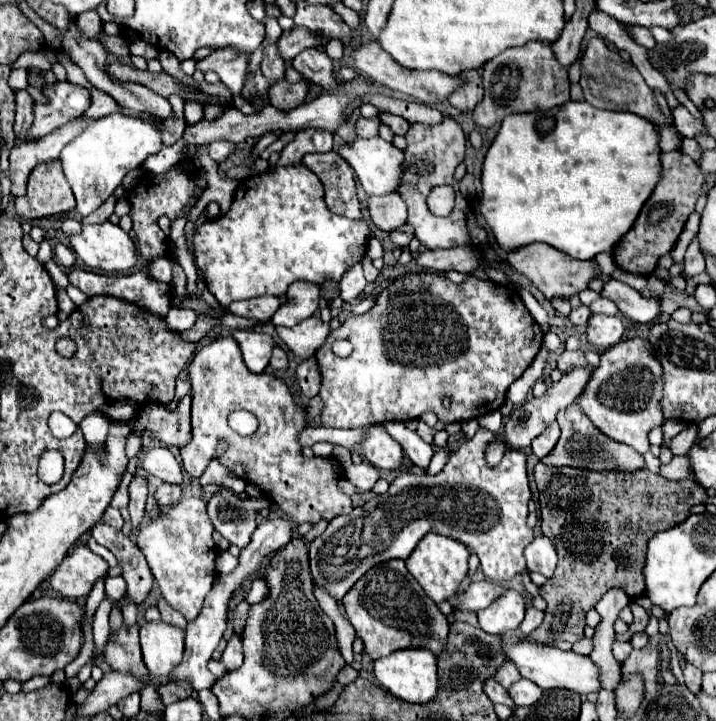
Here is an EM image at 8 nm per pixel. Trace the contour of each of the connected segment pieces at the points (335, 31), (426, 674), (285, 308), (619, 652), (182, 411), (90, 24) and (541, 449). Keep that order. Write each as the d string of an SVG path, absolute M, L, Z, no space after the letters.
M307 1L297 3L297 15L293 17L295 25L315 29L323 33L323 45L329 39L341 39L343 45L351 41L353 33L349 25L327 5L309 5Z
M403 649L375 661L375 677L391 695L407 703L429 703L437 695L437 659L427 649Z
M295 281L289 285L287 293L285 293L285 301L283 305L277 309L277 313L273 315L273 325L285 325L285 327L293 327L297 323L301 323L303 319L311 317L317 311L319 299L317 299L319 287L305 283L305 281Z
M615 641L615 645L613 645L613 655L615 655L615 659L619 661L619 663L623 663L627 657L629 657L629 653L633 651L633 647L629 645L629 643L623 643L623 641Z
M185 395L171 412L162 412L162 406L154 403L144 406L133 419L133 427L155 433L167 447L183 447L191 439L191 395Z
M97 11L81 13L81 15L79 15L79 17L75 17L75 19L77 19L79 29L81 29L85 35L89 35L89 37L95 37L95 33L99 33L99 31L101 31L103 21L101 21L101 17L99 17L99 13L97 13Z
M551 423L539 437L535 437L531 449L533 449L533 453L535 453L539 459L543 459L543 457L555 447L557 439L559 439L559 425L557 425L557 423Z

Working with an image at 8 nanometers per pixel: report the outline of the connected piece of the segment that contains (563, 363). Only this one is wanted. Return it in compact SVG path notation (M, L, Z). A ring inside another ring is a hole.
M563 351L557 359L557 367L559 367L561 373L569 373L571 369L583 367L583 365L587 365L583 351Z

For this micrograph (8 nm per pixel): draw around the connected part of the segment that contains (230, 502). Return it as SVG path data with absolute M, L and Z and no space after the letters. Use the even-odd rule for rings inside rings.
M221 487L207 503L209 519L231 545L237 545L239 549L247 547L251 541L251 535L257 527L257 513L259 509L267 507L267 499L251 499L251 497L239 497L231 489Z

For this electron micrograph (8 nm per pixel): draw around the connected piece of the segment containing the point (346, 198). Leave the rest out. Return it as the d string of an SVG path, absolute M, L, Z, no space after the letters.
M335 151L307 153L303 165L309 167L323 183L325 202L333 214L361 219L361 205L357 196L354 171Z

